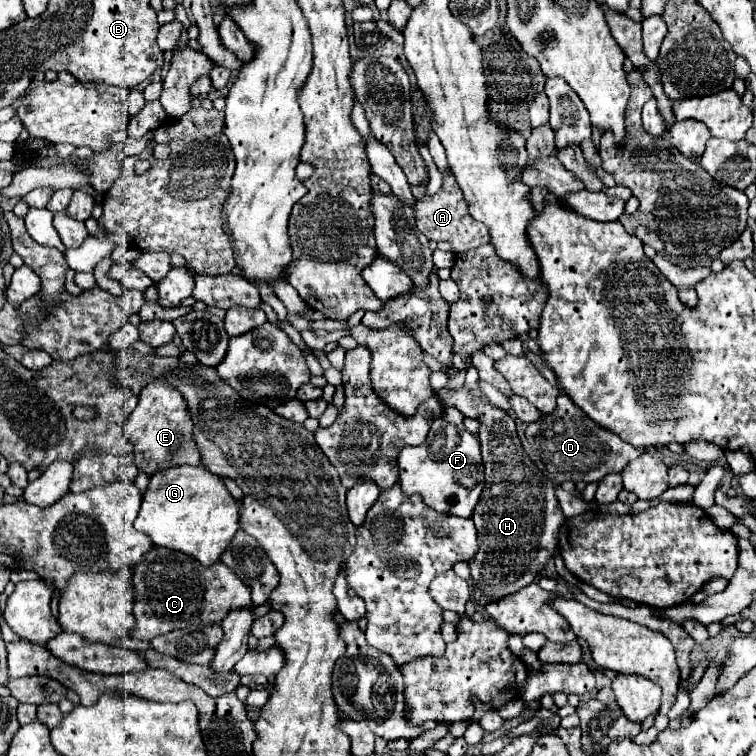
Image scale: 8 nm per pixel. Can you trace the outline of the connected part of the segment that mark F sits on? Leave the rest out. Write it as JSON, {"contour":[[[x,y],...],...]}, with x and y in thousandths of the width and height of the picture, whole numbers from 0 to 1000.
{"contour":[[[590,540],[585,550],[574,556],[569,566],[569,590],[537,590],[526,603],[529,643],[537,653],[558,653],[561,664],[577,677],[590,677],[611,685],[622,685],[627,669],[638,653],[638,603],[635,585],[624,577],[614,561],[614,550],[603,540]]]}

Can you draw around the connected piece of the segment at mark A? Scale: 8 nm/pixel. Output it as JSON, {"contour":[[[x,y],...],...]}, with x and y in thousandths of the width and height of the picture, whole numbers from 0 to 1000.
{"contour":[[[587,230],[587,243],[585,249],[574,257],[574,259],[561,259],[558,265],[550,265],[550,302],[574,320],[595,320],[601,325],[603,336],[619,333],[624,328],[640,325],[648,320],[648,307],[638,294],[630,294],[622,283],[619,283],[619,272],[616,265],[611,259],[611,251],[606,249],[603,238],[598,230]]]}

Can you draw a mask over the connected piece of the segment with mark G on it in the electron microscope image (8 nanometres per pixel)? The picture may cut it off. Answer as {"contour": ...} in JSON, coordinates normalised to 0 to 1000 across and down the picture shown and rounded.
{"contour":[[[270,616],[222,619],[198,632],[177,698],[196,706],[206,722],[243,730],[265,741],[267,749],[280,749],[315,701],[315,664],[299,648],[294,632]]]}

